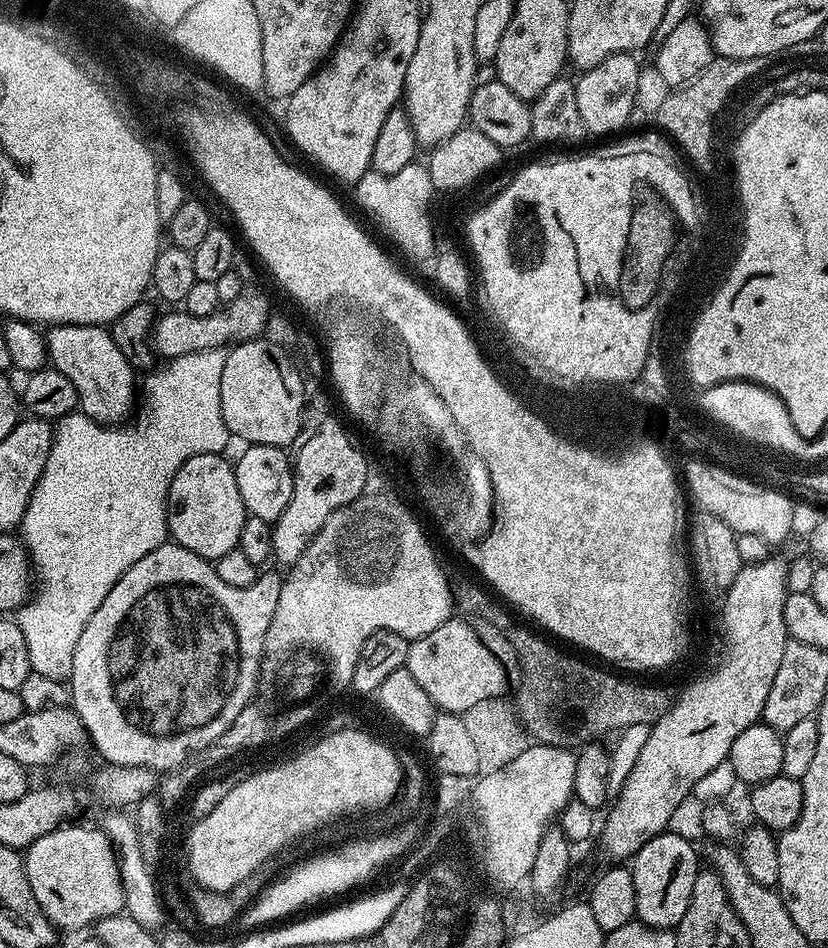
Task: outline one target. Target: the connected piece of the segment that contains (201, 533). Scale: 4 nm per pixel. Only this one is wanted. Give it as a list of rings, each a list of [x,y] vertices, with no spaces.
[[[218,452],[194,454],[194,458],[182,462],[168,491],[168,530],[171,539],[209,562],[214,562],[239,545],[246,519],[233,461],[224,458]]]

